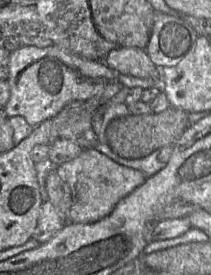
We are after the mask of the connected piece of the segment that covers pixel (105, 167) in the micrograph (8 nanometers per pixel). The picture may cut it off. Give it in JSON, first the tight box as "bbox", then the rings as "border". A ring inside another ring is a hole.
{"bbox":[54,148,148,223],"border":[[[94,148],[83,150],[75,159],[54,168],[72,191],[69,223],[93,223],[101,220],[112,212],[122,198],[148,178],[141,171],[120,165]]]}

